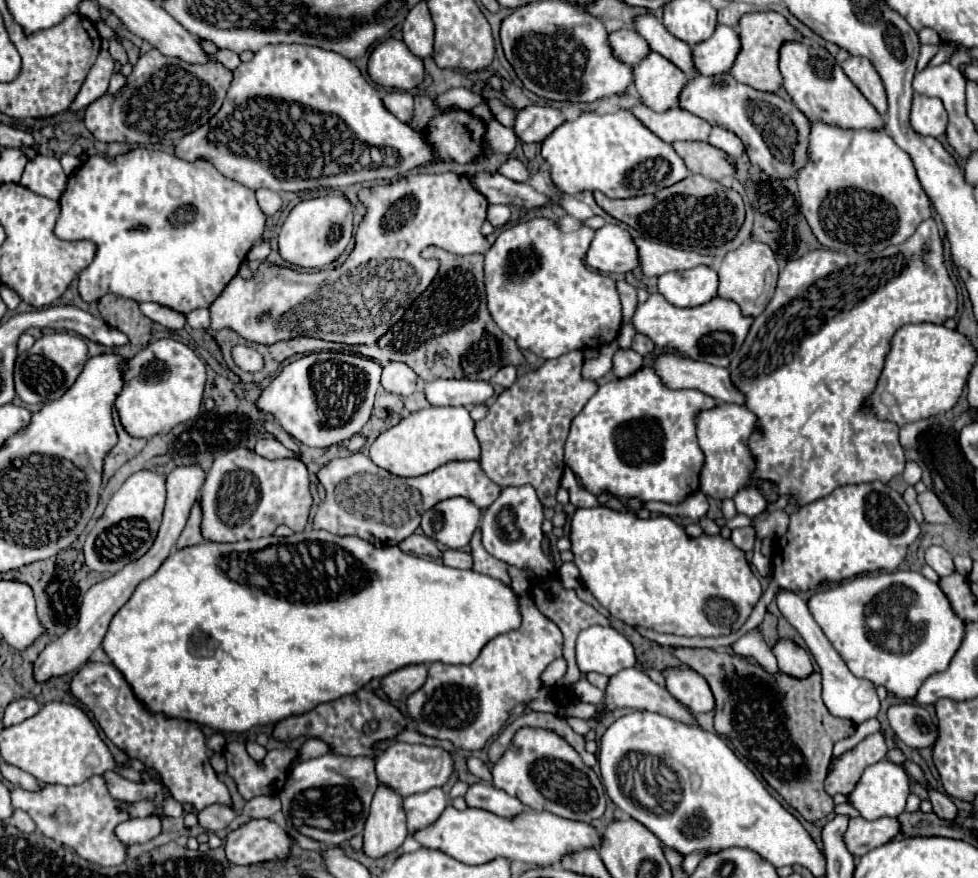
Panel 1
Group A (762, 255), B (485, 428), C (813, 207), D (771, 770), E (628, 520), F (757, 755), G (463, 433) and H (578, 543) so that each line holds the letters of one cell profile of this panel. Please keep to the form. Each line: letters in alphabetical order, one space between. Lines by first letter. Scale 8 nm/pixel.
A
B
C
D F
E H
G

